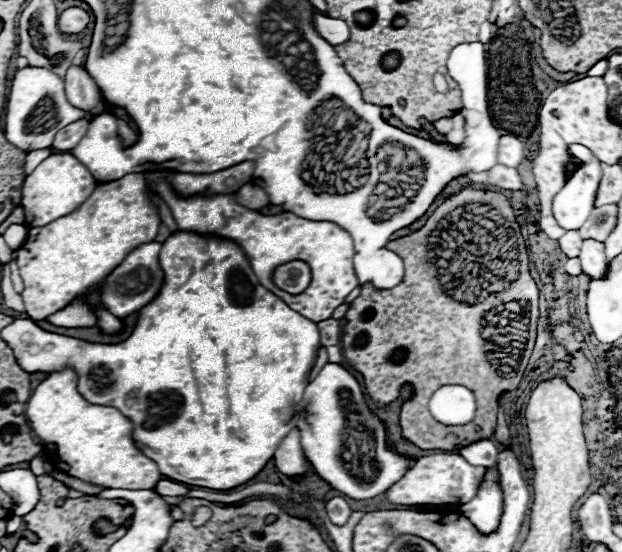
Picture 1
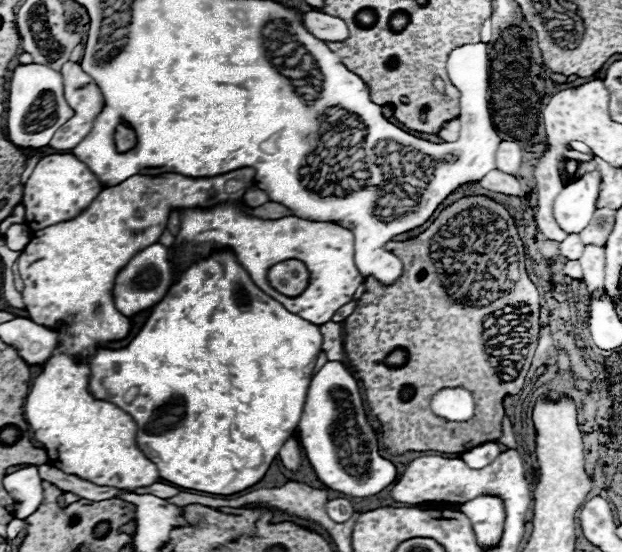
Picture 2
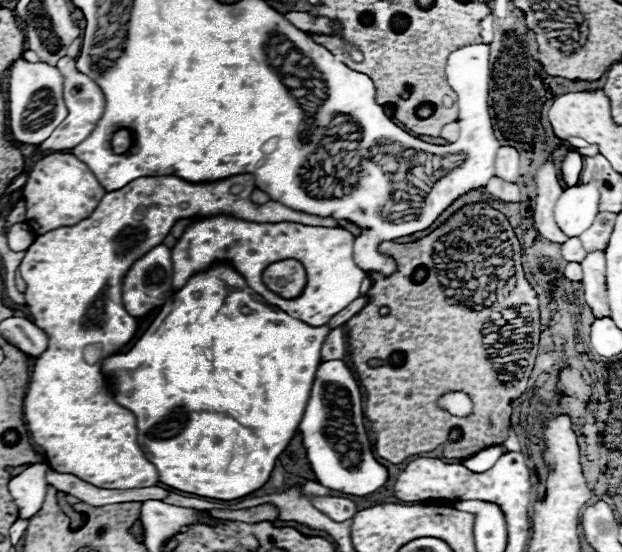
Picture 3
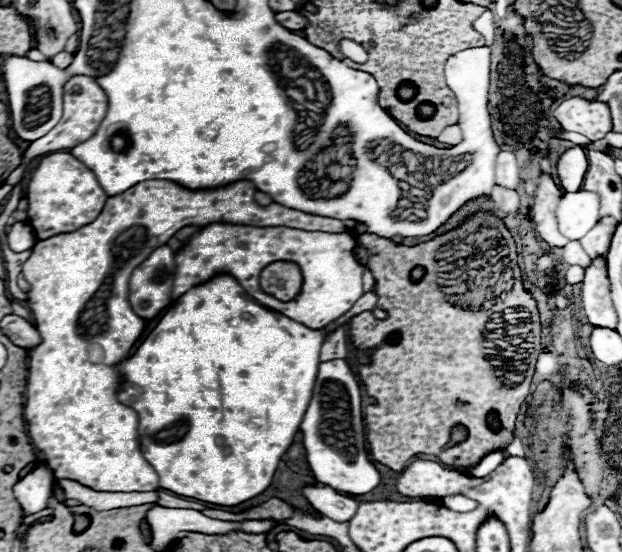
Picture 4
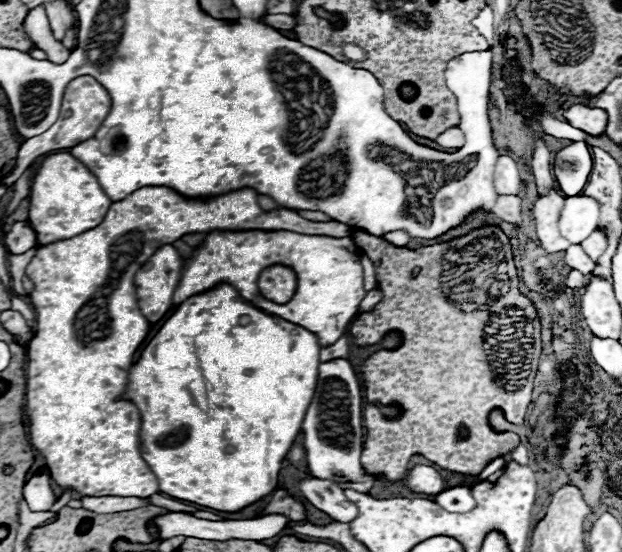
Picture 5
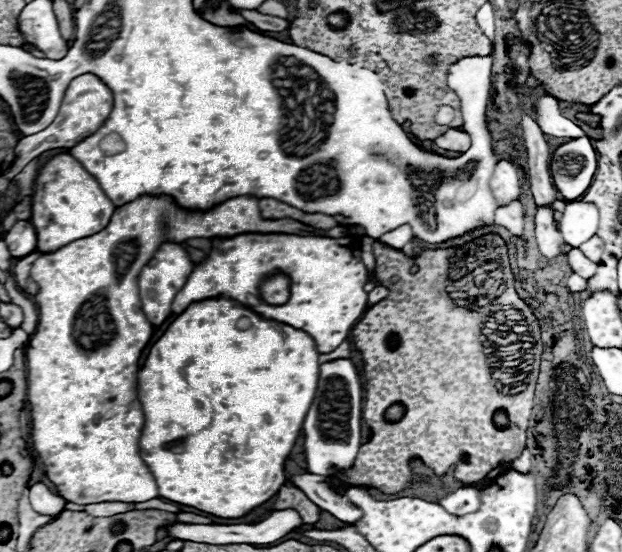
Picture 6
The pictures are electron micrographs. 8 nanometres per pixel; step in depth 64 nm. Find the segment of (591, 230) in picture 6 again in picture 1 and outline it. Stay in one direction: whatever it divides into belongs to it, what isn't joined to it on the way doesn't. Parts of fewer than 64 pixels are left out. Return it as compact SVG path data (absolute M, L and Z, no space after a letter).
M571 144L569 152L580 162L564 188L554 196L552 210L556 222L564 230L578 230L594 210L594 198L600 184L600 162L581 144Z

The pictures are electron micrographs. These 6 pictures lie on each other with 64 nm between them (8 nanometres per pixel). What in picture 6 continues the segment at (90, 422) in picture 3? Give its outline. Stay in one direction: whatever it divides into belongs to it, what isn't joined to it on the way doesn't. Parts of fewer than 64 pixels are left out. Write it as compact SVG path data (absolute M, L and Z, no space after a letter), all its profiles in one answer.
M164 194L138 196L124 206L116 206L104 230L74 240L56 252L42 252L36 264L32 264L30 278L38 284L38 294L34 294L34 302L38 306L38 326L26 346L26 400L32 418L32 446L44 462L48 480L68 502L146 502L150 498L158 498L156 480L140 458L138 448L144 412L136 400L136 370L140 354L152 338L152 324L140 308L138 276L162 242L184 242L188 238L216 236L228 238L246 232L284 232L330 238L342 238L348 234L348 230L340 224L330 230L322 230L294 218L264 220L256 196L236 196L206 212L184 210Z

